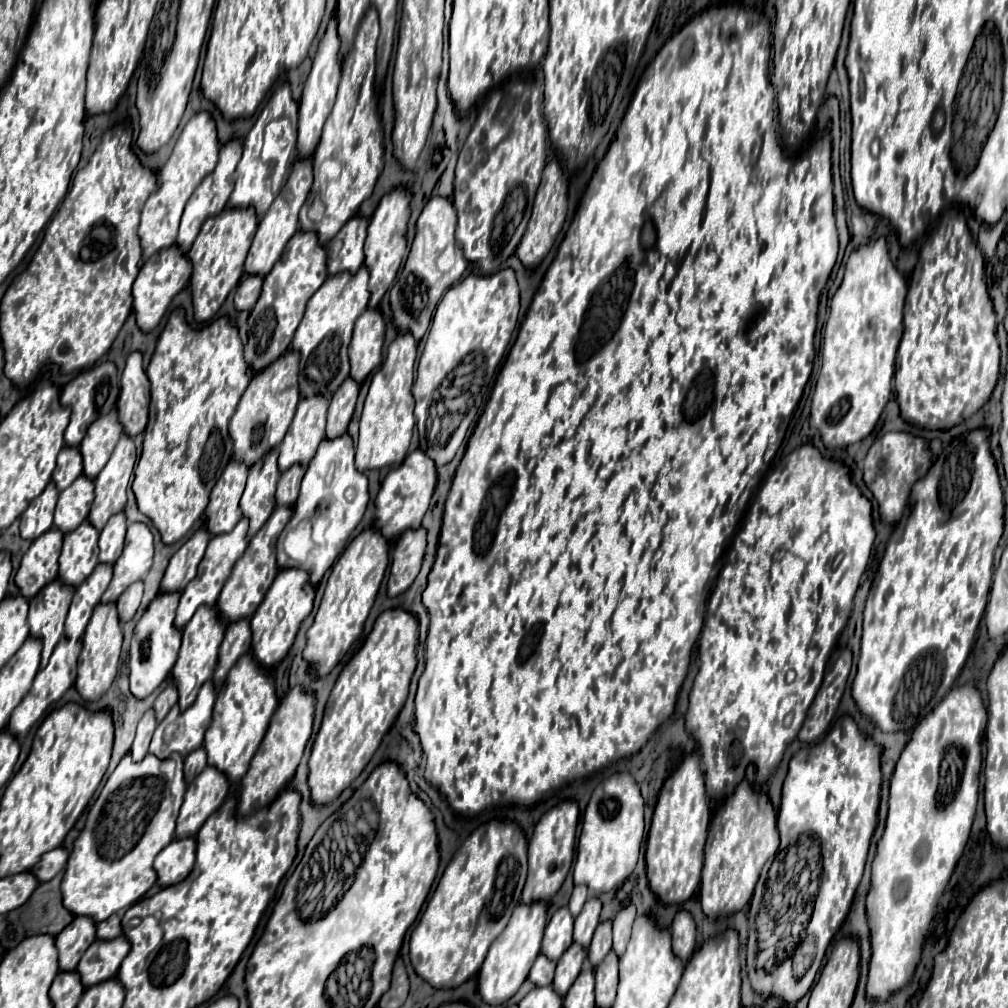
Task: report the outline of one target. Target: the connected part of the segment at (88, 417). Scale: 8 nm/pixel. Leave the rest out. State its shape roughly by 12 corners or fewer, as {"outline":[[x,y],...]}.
{"outline":[[98,363],[64,385],[64,433],[78,447],[88,425],[116,407],[116,365]]}

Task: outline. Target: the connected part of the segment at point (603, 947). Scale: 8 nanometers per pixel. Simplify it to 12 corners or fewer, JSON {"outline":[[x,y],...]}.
{"outline":[[612,921],[596,927],[588,947],[590,963],[596,967],[612,949]]}

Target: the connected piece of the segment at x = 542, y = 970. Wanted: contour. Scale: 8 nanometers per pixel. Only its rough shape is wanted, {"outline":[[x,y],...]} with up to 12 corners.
{"outline":[[538,955],[528,979],[534,985],[550,985],[556,963]]}

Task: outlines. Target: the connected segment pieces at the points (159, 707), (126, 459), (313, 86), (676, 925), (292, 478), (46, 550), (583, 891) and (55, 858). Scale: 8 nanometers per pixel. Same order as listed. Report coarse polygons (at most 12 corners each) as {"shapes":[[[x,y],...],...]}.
{"shapes":[[[174,679],[156,697],[156,719],[162,721],[170,707],[178,701]],[[122,433],[110,461],[94,479],[90,523],[102,529],[126,505],[136,463]],[[336,15],[304,83],[298,153],[310,157],[336,99],[340,37]],[[688,911],[670,925],[672,951],[682,961],[696,949],[696,925]],[[286,469],[278,481],[276,503],[292,507],[306,469]],[[52,527],[24,553],[14,581],[32,599],[58,577],[64,533]],[[574,885],[568,909],[574,917],[580,913],[588,889]],[[56,847],[32,867],[38,881],[50,881],[64,869],[68,851]]]}

